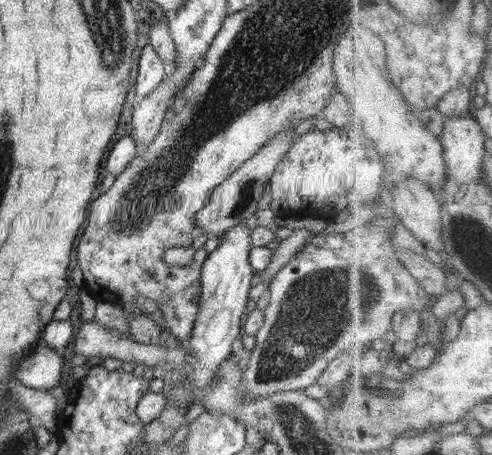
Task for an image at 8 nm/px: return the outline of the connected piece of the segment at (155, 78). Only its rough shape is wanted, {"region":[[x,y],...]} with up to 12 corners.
{"region":[[147,44],[140,55],[136,96],[148,96],[168,67]]}

